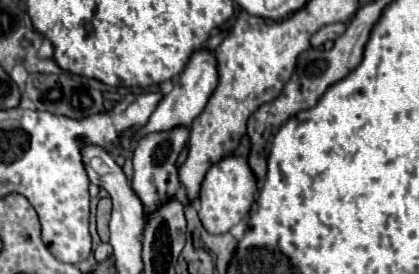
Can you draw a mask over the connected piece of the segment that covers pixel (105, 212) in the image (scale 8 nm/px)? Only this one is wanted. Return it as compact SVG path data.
M101 198L97 206L97 232L103 242L109 242L109 218L111 218L111 198Z

